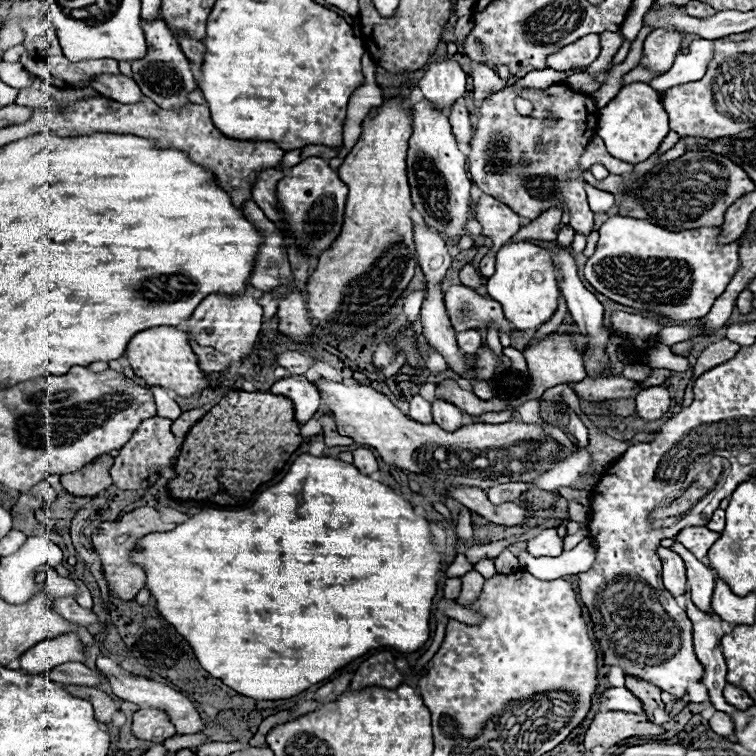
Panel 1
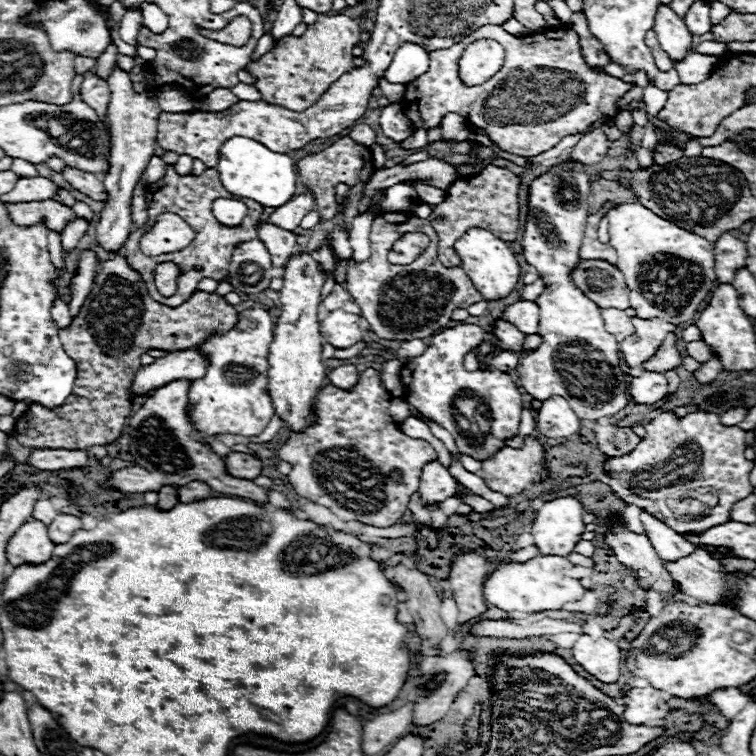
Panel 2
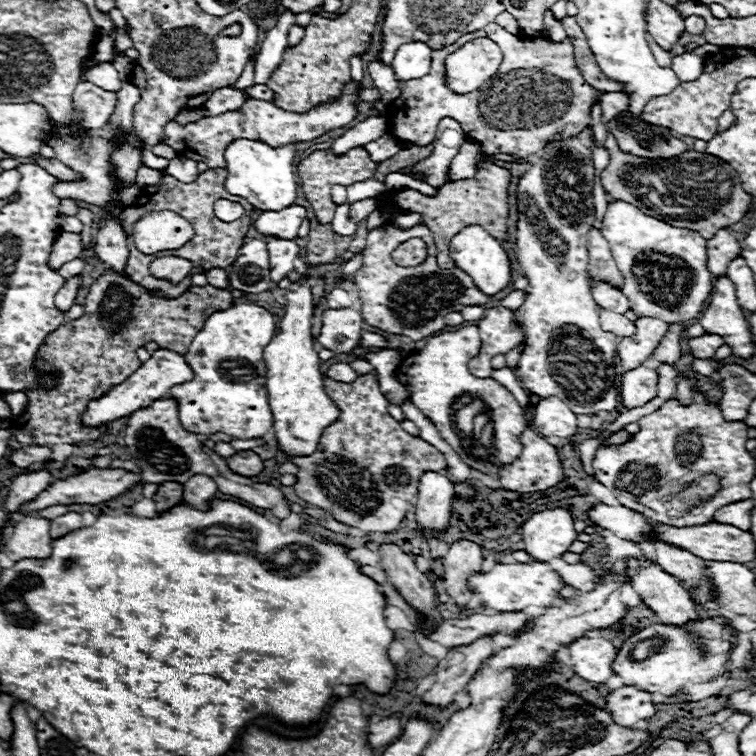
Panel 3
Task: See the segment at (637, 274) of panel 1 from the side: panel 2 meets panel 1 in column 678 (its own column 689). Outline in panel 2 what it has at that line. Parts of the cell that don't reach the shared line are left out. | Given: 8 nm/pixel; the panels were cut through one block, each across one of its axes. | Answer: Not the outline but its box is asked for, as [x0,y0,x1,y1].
[606,202,718,324]

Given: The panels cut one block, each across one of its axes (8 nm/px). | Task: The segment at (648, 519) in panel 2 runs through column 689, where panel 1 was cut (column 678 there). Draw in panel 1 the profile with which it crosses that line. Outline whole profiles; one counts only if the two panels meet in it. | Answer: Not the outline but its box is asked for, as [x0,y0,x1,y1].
[672,542,714,610]

